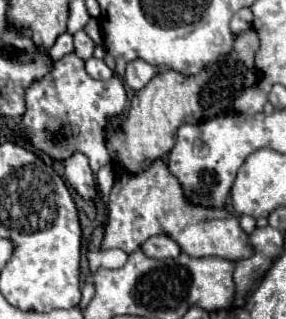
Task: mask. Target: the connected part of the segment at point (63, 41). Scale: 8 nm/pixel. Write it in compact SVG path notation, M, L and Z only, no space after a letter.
M65 31L63 35L57 37L55 45L49 49L49 59L51 61L59 61L67 53L73 53L73 35Z

